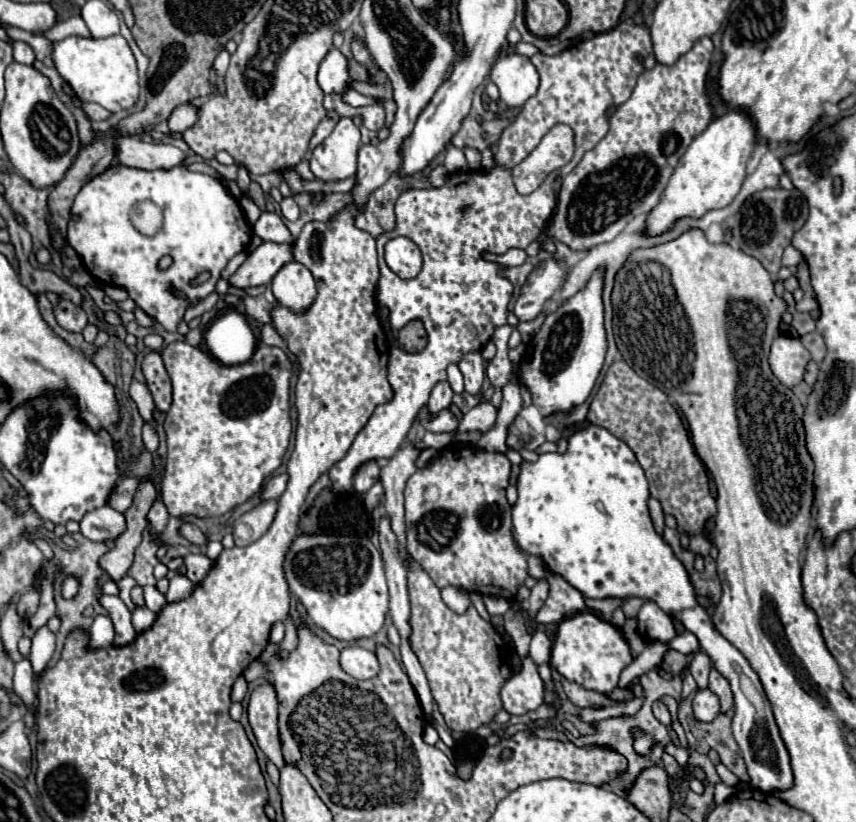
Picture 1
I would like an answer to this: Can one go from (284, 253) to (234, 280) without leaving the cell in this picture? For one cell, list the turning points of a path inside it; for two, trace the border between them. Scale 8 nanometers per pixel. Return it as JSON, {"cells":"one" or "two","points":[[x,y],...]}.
{"cells":"one","points":[[256,256]]}

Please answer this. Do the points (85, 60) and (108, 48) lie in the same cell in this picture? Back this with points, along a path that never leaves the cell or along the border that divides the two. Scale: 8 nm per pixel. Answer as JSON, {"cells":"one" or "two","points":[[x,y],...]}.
{"cells":"one","points":[[97,55]]}

